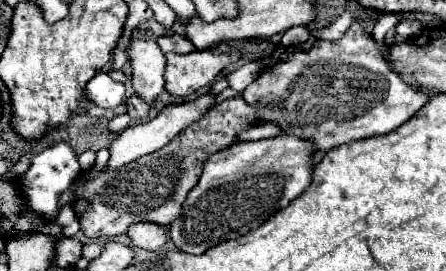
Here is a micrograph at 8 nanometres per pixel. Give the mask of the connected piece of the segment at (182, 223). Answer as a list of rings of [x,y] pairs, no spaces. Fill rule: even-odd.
[[[279,134],[275,138],[263,138],[255,142],[235,142],[231,148],[219,152],[217,156],[211,156],[203,166],[199,184],[187,194],[181,216],[175,222],[171,222],[171,240],[183,252],[203,254],[219,242],[249,234],[309,188],[313,174],[313,156],[315,144],[293,134]]]

